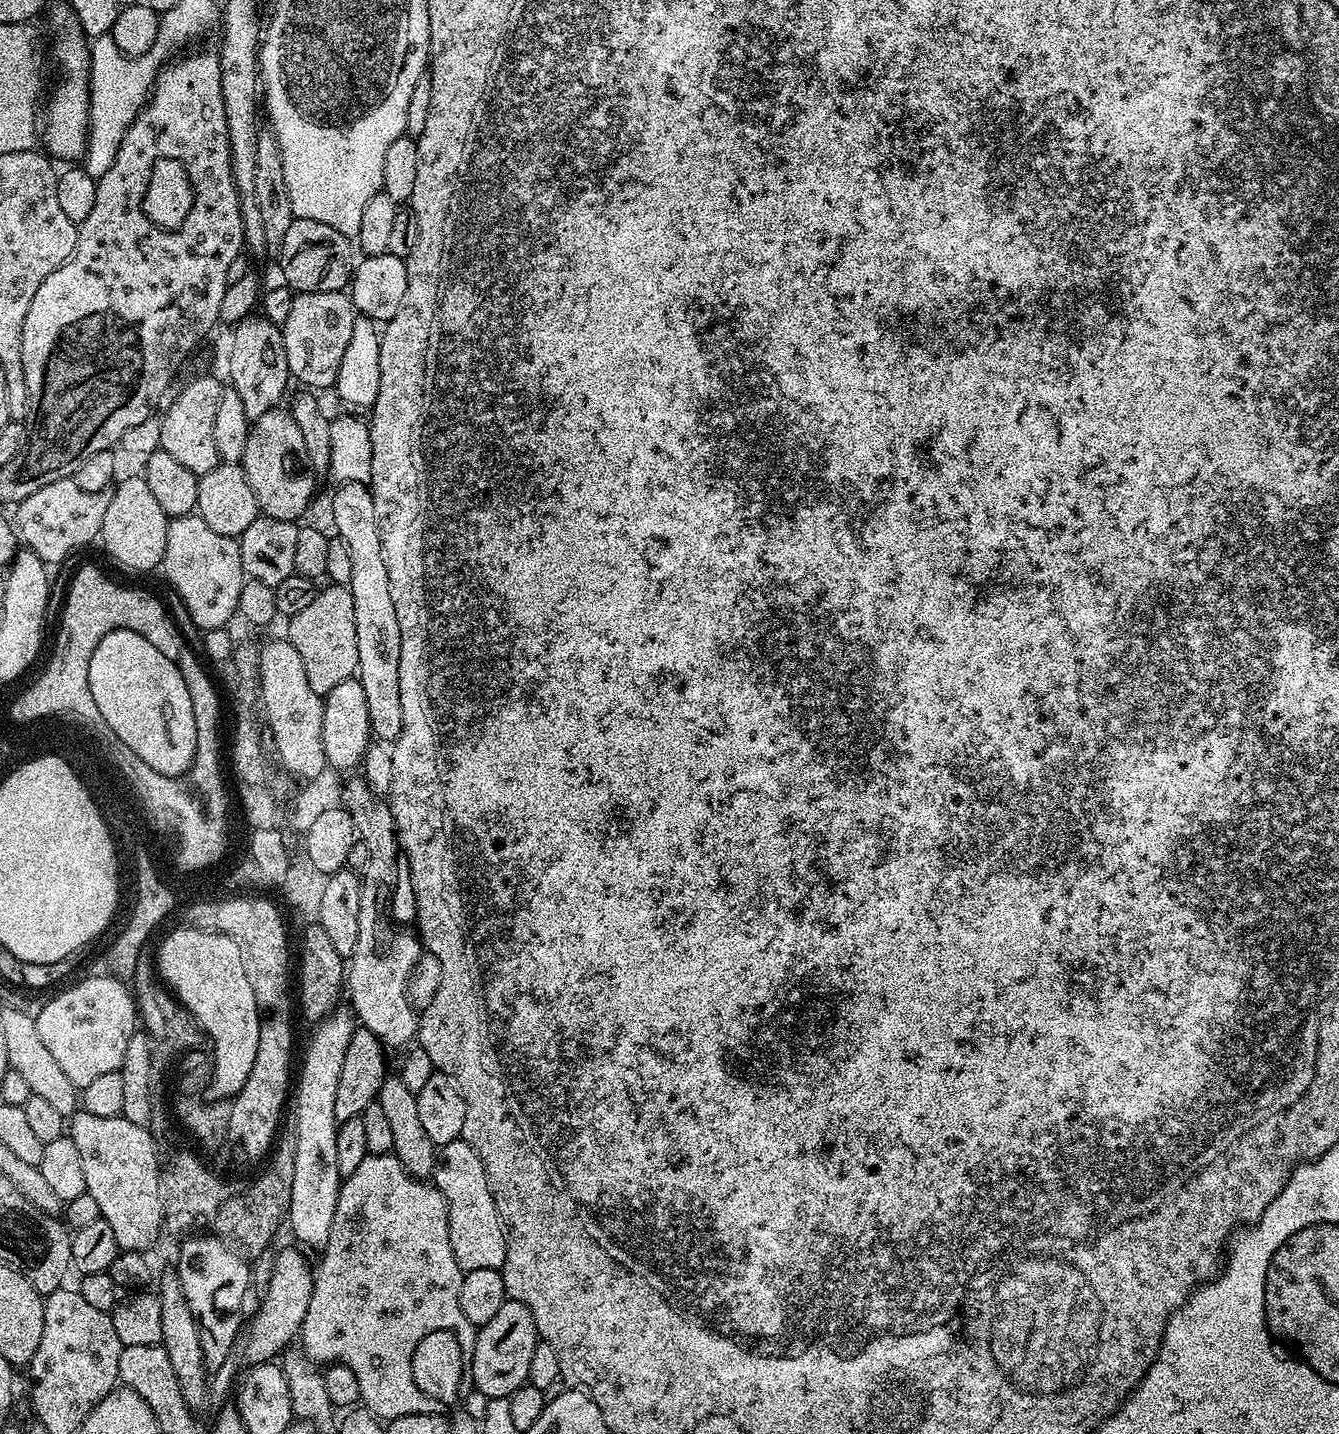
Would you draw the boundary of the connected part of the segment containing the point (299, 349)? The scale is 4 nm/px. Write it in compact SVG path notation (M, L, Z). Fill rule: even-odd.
M297 292L290 302L290 314L283 322L286 362L291 379L308 390L335 389L338 366L350 342L357 318L352 297L343 292Z

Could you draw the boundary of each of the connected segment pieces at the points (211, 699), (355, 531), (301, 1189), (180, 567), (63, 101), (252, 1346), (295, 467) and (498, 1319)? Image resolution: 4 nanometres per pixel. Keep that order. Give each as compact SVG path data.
M188 650L185 651L184 659L179 661L180 673L186 682L186 690L190 690L190 702L194 706L194 726L196 727L196 753L192 759L192 767L179 779L181 782L188 782L188 786L196 786L194 790L198 794L206 794L210 798L208 812L212 812L216 816L228 816L224 813L224 805L230 801L230 794L224 789L224 772L220 769L220 700L216 697L216 688L212 685L211 678L204 673L204 668L200 665L201 657L197 656L192 653L192 650Z
M346 482L345 484L336 484L334 490L336 493L332 496L332 524L336 527L335 535L346 546L346 551L350 553L350 563L352 573L347 587L352 592L354 598L354 630L358 630L358 679L362 690L366 690L366 710L370 718L372 727L372 736L380 742L395 742L400 736L402 730L402 690L400 689L400 651L402 650L402 634L398 626L398 614L394 614L394 598L390 598L390 574L386 570L386 562L382 558L382 538L378 534L378 514L374 510L374 498L372 489L365 482Z
M337 1007L315 1025L304 1061L299 1061L300 1085L294 1088L294 1115L298 1126L298 1150L294 1152L294 1186L290 1190L290 1206L286 1224L296 1235L295 1243L309 1244L316 1250L323 1249L330 1238L330 1226L334 1222L334 1210L338 1206L338 1194L342 1177L338 1170L337 1123L334 1118L334 1094L338 1091L338 1078L342 1074L342 1058L346 1058L346 1046L354 1031L354 1016L347 1007Z
M199 514L173 516L166 530L166 550L162 573L178 599L184 603L188 616L200 630L231 625L238 613L238 597L242 594L245 574L237 537L218 534Z
M54 8L51 9L52 28L61 32L64 40L56 40L52 44L52 52L56 55L56 68L60 71L60 81L53 86L49 96L47 93L46 103L42 108L42 148L53 161L76 162L83 157L88 148L92 54L89 37L85 36L80 28L80 23L76 21L76 15L71 8Z
M284 1248L280 1253L275 1253L269 1284L263 1290L259 1308L251 1317L252 1325L249 1328L247 1325L248 1338L243 1344L244 1359L249 1365L275 1361L289 1347L288 1343L299 1337L300 1327L306 1318L306 1310L310 1306L314 1268L313 1265L308 1265L308 1260L302 1253L295 1252L300 1250L292 1248Z
M277 406L251 421L242 467L246 474L246 482L250 482L250 490L254 490L254 498L263 515L270 518L299 521L300 515L307 510L308 503L311 502L312 495L316 492L317 477L308 464L306 441L302 439L302 430L298 430L298 422L294 422L291 411L284 409L283 412L282 409L283 407Z
M514 1299L504 1301L498 1314L490 1318L490 1322L479 1325L474 1342L474 1358L472 1359L472 1387L484 1398L510 1397L514 1390L528 1383L530 1361L534 1354L534 1346L538 1342L534 1314L522 1302Z

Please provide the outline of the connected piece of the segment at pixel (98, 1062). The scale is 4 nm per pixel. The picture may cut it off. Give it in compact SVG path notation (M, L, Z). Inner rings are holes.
M114 976L108 980L81 979L81 984L68 988L65 992L53 995L46 1002L45 1008L36 1016L38 1034L50 1050L51 1056L62 1066L66 1078L74 1082L77 1089L83 1090L94 1078L111 1071L119 1072L122 1058L126 1058L126 1046L132 1035L138 1030L136 1000L129 985Z

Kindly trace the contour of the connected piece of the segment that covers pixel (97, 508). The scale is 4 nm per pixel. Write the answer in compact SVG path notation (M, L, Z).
M74 478L59 480L42 490L34 490L30 498L15 505L14 527L18 540L27 551L38 554L45 566L60 564L71 552L84 548L99 537L106 506L110 506L111 491L91 492L82 490Z

